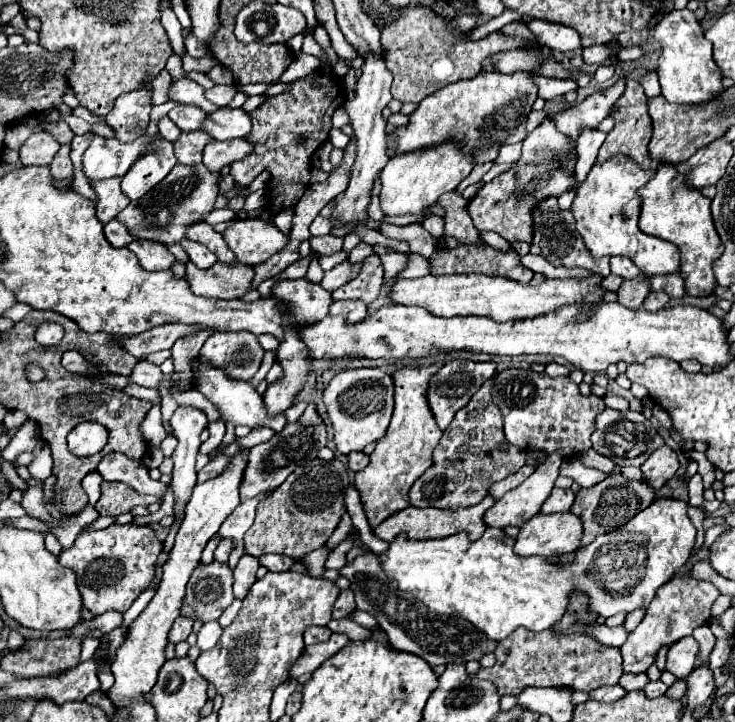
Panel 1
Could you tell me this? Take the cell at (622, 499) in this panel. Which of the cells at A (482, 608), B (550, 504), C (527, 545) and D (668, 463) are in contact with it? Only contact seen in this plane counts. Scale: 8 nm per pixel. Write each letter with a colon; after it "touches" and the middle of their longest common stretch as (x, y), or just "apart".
A: touches (621, 527)
B: touches (573, 502)
C: touches (580, 523)
D: touches (648, 484)

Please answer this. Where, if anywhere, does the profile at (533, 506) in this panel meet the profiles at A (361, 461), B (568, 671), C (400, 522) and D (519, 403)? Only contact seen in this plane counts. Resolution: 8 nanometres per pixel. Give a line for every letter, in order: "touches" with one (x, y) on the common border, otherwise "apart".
A: apart
B: apart
C: touches (484, 513)
D: touches (555, 451)

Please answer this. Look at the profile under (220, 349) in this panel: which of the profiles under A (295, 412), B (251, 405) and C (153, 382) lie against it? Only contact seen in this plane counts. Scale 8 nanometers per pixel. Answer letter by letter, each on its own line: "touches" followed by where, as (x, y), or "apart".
A: apart
B: touches (225, 372)
C: apart

